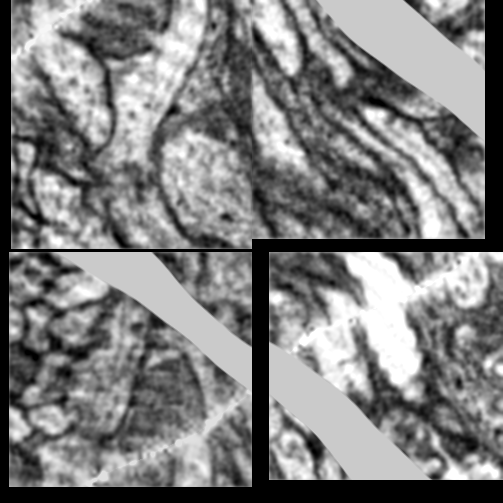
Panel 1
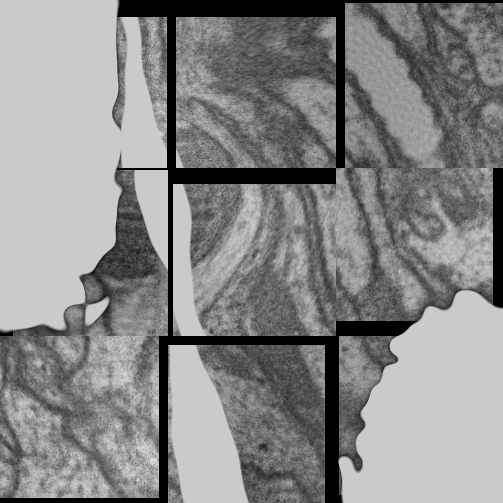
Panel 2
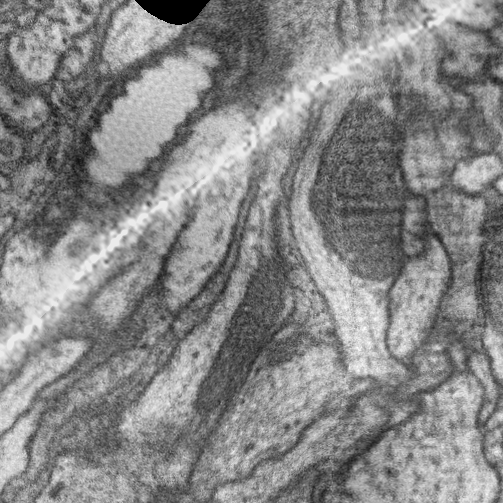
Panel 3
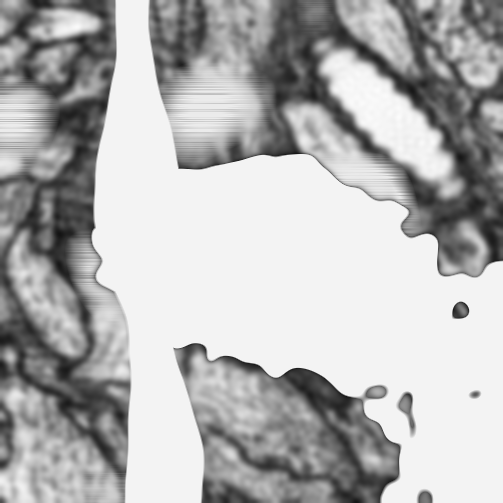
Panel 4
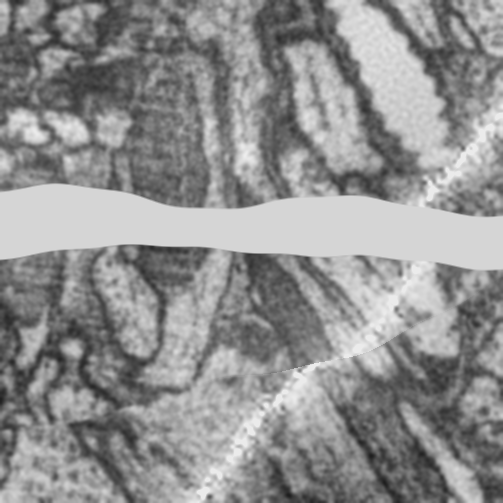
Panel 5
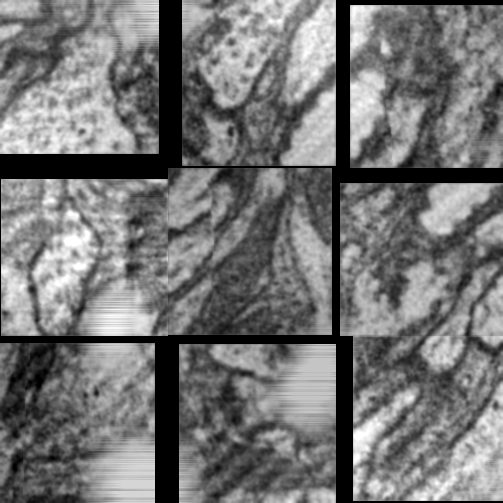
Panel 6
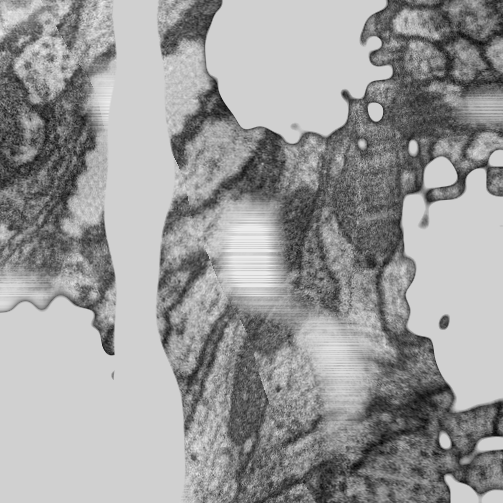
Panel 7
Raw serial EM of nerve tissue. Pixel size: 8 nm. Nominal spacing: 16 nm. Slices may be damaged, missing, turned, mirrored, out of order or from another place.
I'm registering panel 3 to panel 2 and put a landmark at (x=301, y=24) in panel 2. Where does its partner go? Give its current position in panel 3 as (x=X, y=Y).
(x=232, y=50)

